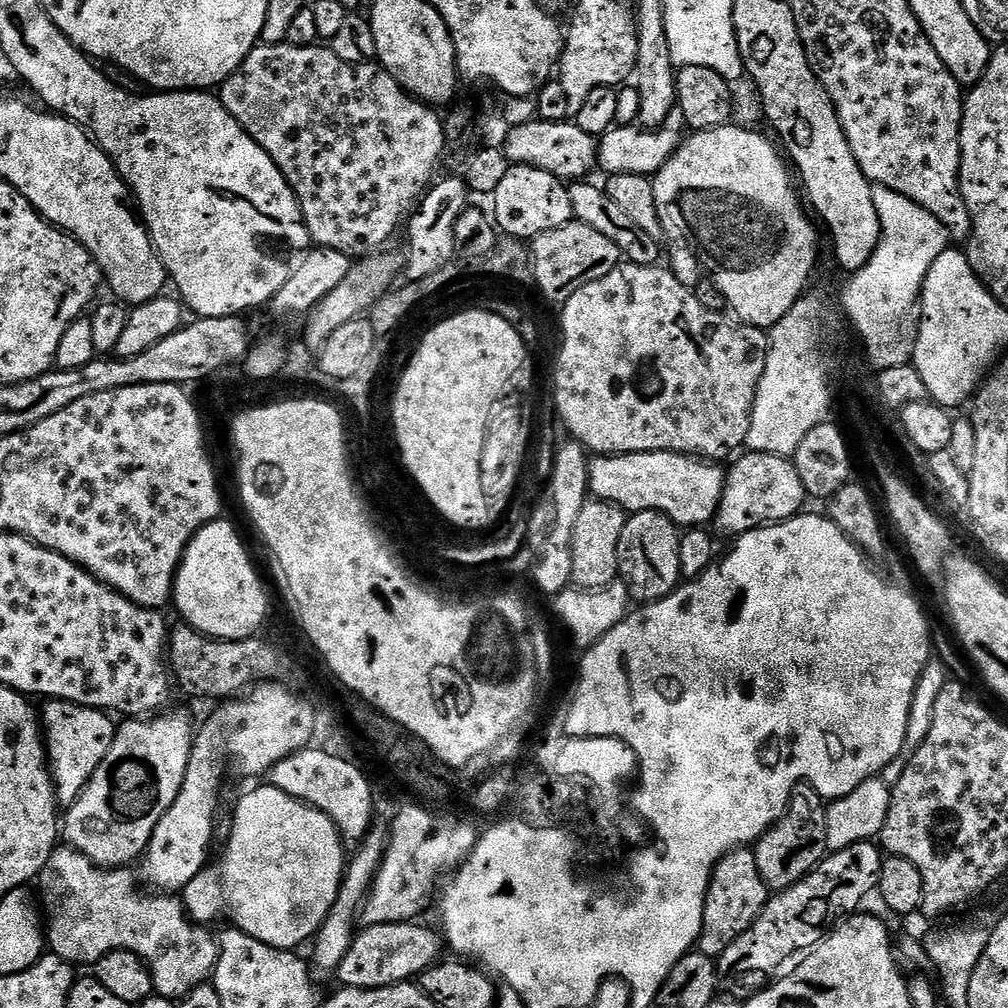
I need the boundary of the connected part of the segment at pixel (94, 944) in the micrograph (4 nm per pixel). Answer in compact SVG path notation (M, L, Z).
M57 846L38 877L38 885L40 884L38 896L42 901L43 915L46 917L47 947L51 955L61 956L73 966L79 964L94 966L114 950L126 950L138 954L152 972L155 995L179 1002L198 986L213 979L216 963L220 957L217 937L211 936L205 925L194 923L187 908L184 907L183 899L172 894L149 894L138 883L137 873L135 876L132 870L128 866L101 868L93 864L90 858L83 856L78 849L71 846Z

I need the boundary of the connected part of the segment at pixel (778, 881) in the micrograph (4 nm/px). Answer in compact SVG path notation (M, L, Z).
M805 782L796 785L788 803L788 809L783 818L770 829L761 840L756 841L754 851L758 862L758 874L762 874L762 882L773 892L785 892L788 887L794 886L800 879L806 878L829 854L828 839L826 838L826 801L811 784Z

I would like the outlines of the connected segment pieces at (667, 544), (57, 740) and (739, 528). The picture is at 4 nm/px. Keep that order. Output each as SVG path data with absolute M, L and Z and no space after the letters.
M633 512L628 516L626 526L622 526L622 538L618 538L618 573L619 579L628 587L633 601L641 605L654 604L675 592L682 577L678 566L678 546L680 545L681 529L670 517L661 512Z
M48 700L45 705L44 712L42 708L42 731L52 780L56 786L56 799L61 805L67 806L80 799L82 790L90 782L94 770L98 770L106 754L110 754L110 746L114 746L118 724L117 721L112 721L115 719L109 713L98 708L87 708L65 700Z
M745 451L736 459L731 461L732 469L729 467L724 477L724 493L720 509L716 511L715 527L720 527L731 538L739 538L756 528L790 520L803 509L800 507L806 501L806 493L802 478L798 478L796 465L789 457Z

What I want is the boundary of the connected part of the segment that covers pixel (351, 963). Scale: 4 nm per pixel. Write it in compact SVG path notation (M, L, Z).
M420 922L361 927L340 963L339 983L346 988L385 988L411 981L441 959L440 944L442 948L441 933L423 928Z

